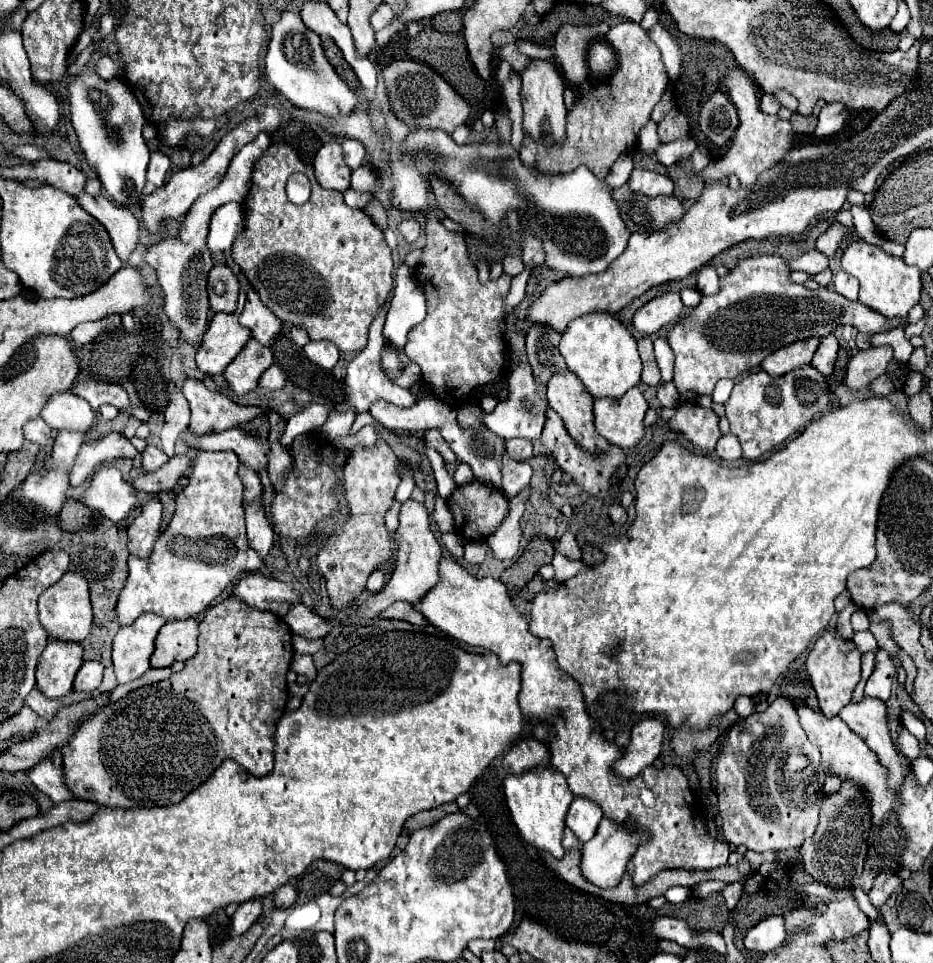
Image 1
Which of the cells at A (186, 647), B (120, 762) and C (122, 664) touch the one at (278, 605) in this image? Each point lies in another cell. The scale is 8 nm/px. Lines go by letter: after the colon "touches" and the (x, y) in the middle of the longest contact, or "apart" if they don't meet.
A: apart
B: touches (255, 607)
C: apart

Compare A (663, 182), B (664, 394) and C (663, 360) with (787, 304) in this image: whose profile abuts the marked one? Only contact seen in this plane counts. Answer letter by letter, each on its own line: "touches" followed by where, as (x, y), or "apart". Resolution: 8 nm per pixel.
A: apart
B: touches (676, 386)
C: touches (673, 357)

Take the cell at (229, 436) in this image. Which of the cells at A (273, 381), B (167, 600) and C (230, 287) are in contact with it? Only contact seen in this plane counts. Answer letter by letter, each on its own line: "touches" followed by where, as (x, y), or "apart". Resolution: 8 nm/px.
A: apart
B: touches (222, 450)
C: apart

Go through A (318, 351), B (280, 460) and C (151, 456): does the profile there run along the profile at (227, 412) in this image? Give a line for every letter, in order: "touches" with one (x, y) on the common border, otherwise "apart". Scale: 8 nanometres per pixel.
A: apart
B: apart
C: apart

